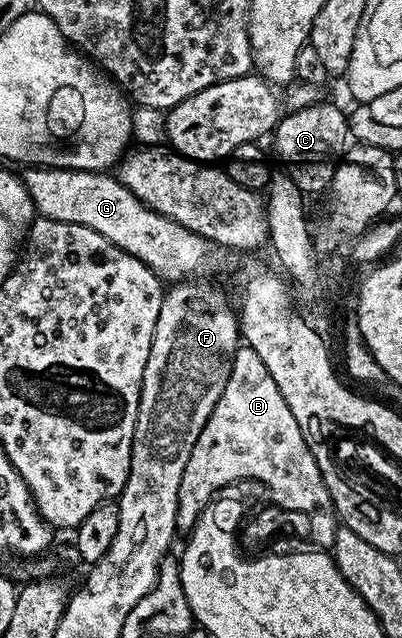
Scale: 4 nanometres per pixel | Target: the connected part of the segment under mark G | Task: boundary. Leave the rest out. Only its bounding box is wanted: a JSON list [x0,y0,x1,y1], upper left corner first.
[22,165,229,283]

